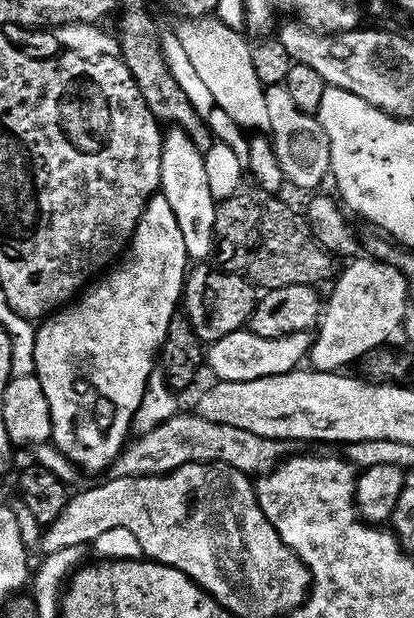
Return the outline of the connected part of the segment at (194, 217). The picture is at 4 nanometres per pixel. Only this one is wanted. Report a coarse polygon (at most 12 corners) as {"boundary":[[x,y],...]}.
{"boundary":[[183,129],[162,143],[161,196],[191,262],[215,256],[219,202]]}

